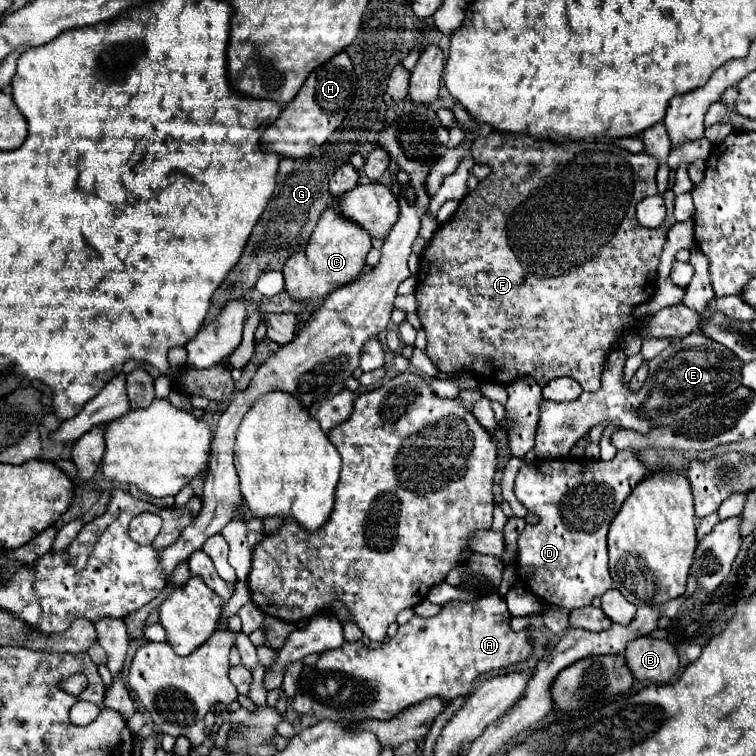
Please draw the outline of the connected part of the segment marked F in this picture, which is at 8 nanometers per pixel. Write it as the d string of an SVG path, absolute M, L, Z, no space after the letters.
M490 133L486 137L476 137L472 145L472 157L476 163L488 165L490 173L486 179L478 183L474 191L470 191L462 201L454 217L440 225L434 233L432 241L424 249L420 257L418 285L416 285L416 301L418 301L418 317L428 337L426 353L436 363L442 373L466 369L468 373L494 383L510 383L520 375L534 377L538 383L546 385L556 377L572 377L576 379L584 391L600 389L600 375L606 353L620 341L620 335L634 331L636 321L632 317L632 309L640 303L646 303L656 289L656 269L660 261L662 247L666 243L668 229L676 223L674 219L674 195L662 195L666 201L666 223L658 229L640 227L636 221L636 205L650 197L658 195L656 189L656 169L658 165L636 165L638 157L628 155L614 143L598 143L598 141L540 141L530 135L500 135Z

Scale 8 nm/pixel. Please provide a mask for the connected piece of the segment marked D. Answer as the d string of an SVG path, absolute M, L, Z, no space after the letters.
M624 449L618 451L612 461L590 461L578 457L550 459L538 463L522 463L514 493L516 499L534 515L538 515L536 525L526 525L518 537L518 577L520 581L544 603L572 611L578 607L586 607L594 597L602 597L604 591L612 587L612 577L608 571L608 549L606 549L606 533L616 517L616 511L636 487L640 479L648 475L648 469L636 459L634 451Z

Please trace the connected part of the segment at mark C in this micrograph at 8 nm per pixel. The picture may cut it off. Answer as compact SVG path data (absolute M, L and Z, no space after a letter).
M336 197L334 203L320 215L318 225L306 249L292 255L292 259L284 263L282 273L286 281L286 291L294 301L326 297L328 293L354 281L362 273L366 255L372 249L372 237L364 227L356 225L352 219L346 219L338 211L338 207L340 207L340 199Z

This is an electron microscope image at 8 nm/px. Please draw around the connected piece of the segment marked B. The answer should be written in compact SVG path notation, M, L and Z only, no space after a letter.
M640 637L626 647L626 665L638 681L668 683L678 669L676 649L662 639Z

